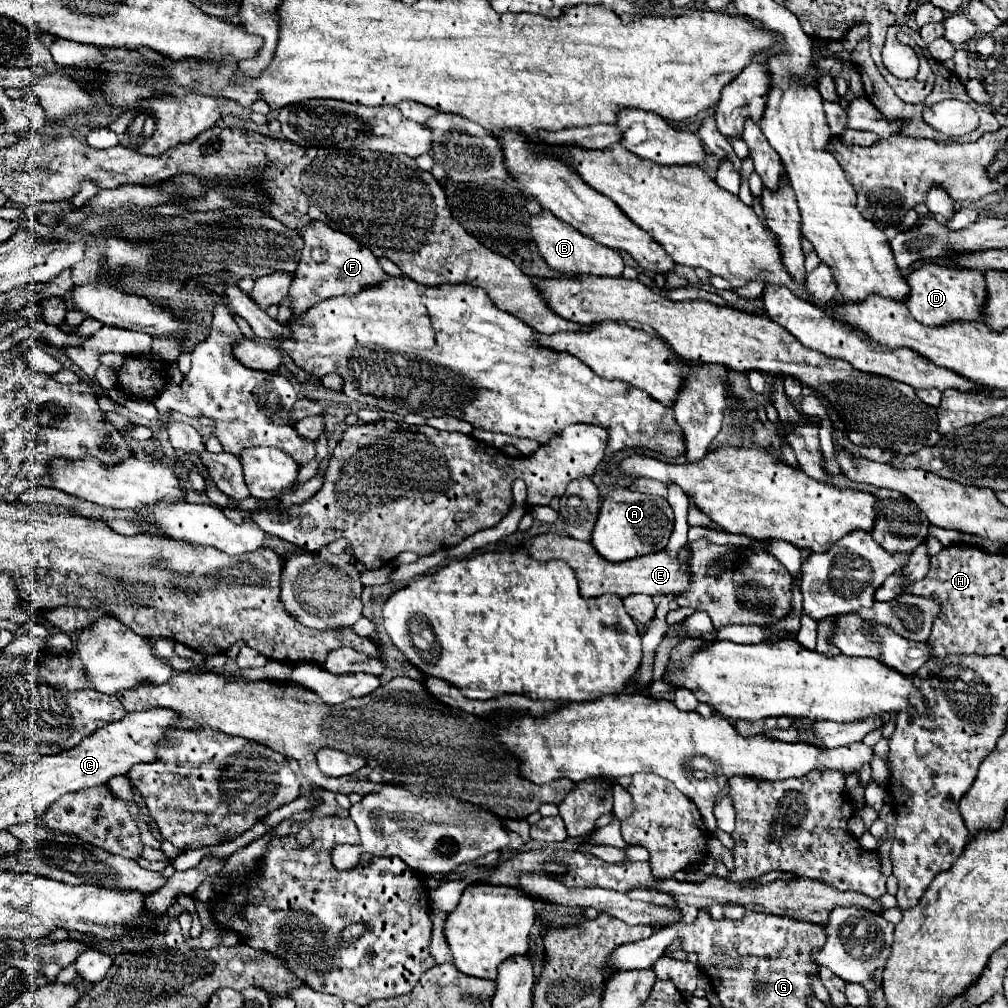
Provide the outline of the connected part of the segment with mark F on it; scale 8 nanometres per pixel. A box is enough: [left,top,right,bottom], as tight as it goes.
[288,220,388,312]

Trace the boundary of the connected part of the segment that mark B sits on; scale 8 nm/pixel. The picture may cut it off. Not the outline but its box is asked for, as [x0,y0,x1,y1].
[530,210,624,278]

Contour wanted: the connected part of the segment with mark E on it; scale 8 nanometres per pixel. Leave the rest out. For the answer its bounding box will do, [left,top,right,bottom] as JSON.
[524,534,690,598]

